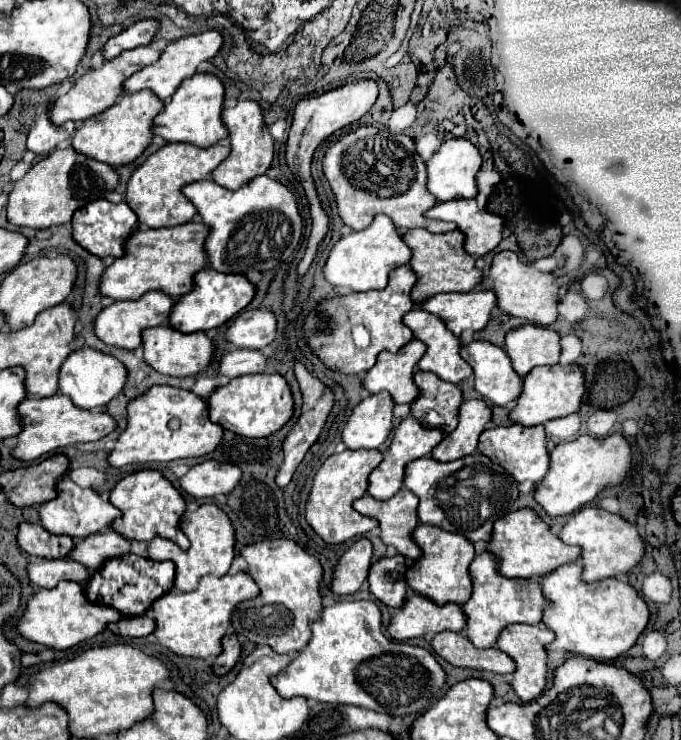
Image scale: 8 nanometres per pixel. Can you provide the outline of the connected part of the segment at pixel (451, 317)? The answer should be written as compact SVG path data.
M472 290L466 294L438 294L426 298L418 308L444 320L446 328L460 336L462 330L482 330L490 320L490 310L496 306L496 296L490 290Z

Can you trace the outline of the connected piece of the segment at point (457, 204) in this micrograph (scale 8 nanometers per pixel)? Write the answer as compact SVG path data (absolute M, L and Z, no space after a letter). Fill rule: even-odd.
M474 198L436 202L426 212L426 216L446 222L456 222L458 230L464 234L464 250L474 258L488 254L502 240L504 220L496 214L480 210Z

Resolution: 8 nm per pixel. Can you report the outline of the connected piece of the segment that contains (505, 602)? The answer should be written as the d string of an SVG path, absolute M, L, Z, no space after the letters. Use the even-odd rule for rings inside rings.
M488 552L478 554L468 568L472 574L472 596L466 604L462 604L462 612L466 614L466 630L464 634L476 648L492 648L496 644L498 634L514 622L522 624L540 624L544 610L544 596L540 590L540 578L504 578L496 572L496 558Z

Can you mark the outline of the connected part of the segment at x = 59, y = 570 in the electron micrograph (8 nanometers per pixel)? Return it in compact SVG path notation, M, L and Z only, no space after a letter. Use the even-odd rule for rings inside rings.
M40 560L28 564L28 580L40 588L54 588L60 580L72 580L84 584L90 572L82 564L70 560Z

